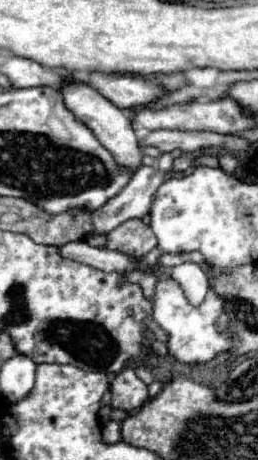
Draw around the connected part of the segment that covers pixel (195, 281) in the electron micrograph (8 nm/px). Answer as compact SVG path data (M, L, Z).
M181 264L173 268L173 278L179 282L179 286L183 288L189 304L193 306L201 306L207 290L209 290L209 282L207 276L203 274L203 270L197 264Z

